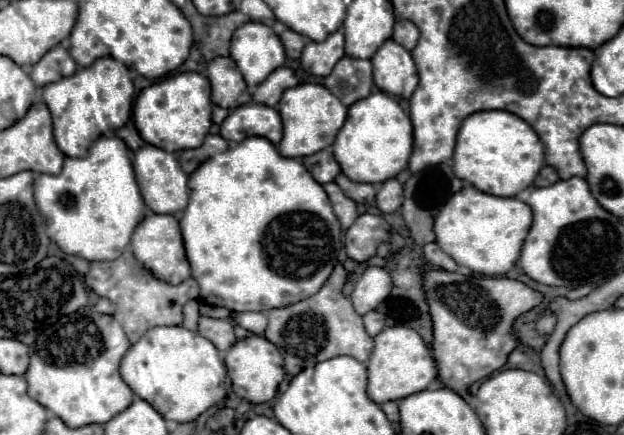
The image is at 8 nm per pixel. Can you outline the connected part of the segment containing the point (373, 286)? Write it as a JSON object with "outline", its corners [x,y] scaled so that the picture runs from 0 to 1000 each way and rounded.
{"outline":[[[587,616],[583,630],[571,644],[571,657],[564,667],[564,699],[574,713],[574,722],[590,722],[593,713],[606,708],[628,667],[625,630],[615,616]]]}

